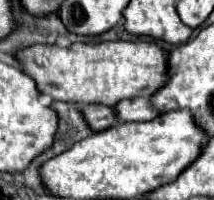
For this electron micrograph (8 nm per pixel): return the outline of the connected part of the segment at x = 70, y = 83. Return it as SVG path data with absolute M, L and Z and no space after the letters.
M103 41L103 43L73 43L67 47L59 45L33 45L25 47L17 53L19 63L23 65L25 73L35 79L39 91L43 95L51 95L59 101L71 101L71 103L103 103L103 105L115 105L123 99L133 97L151 97L157 93L165 83L167 77L167 51L159 47L155 41Z

